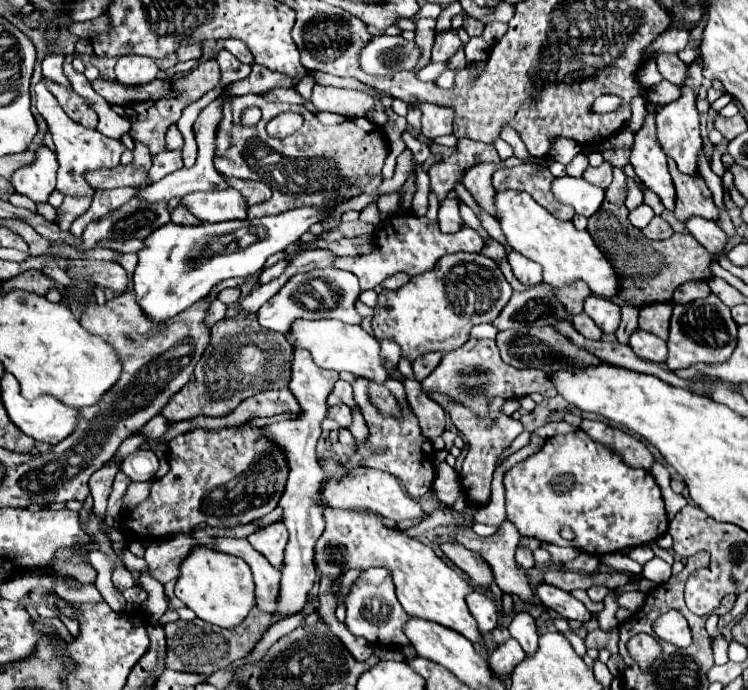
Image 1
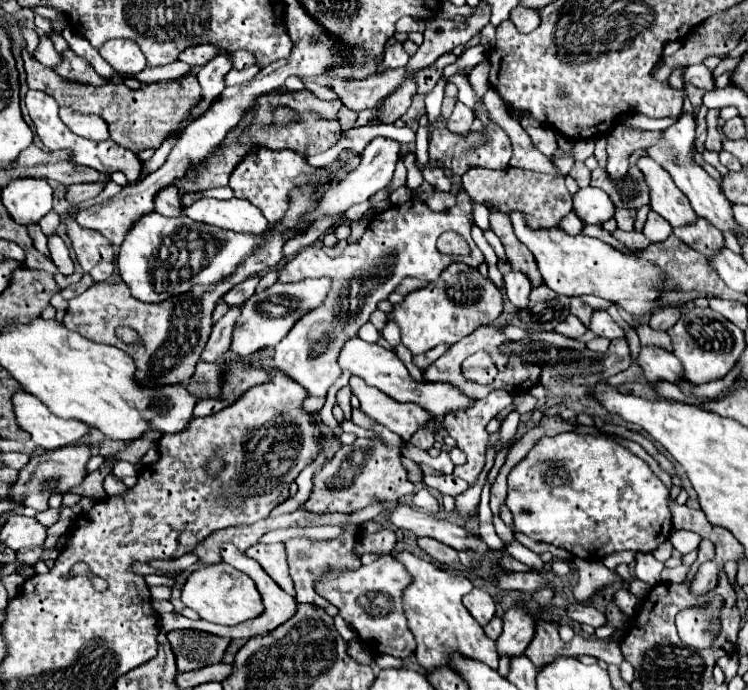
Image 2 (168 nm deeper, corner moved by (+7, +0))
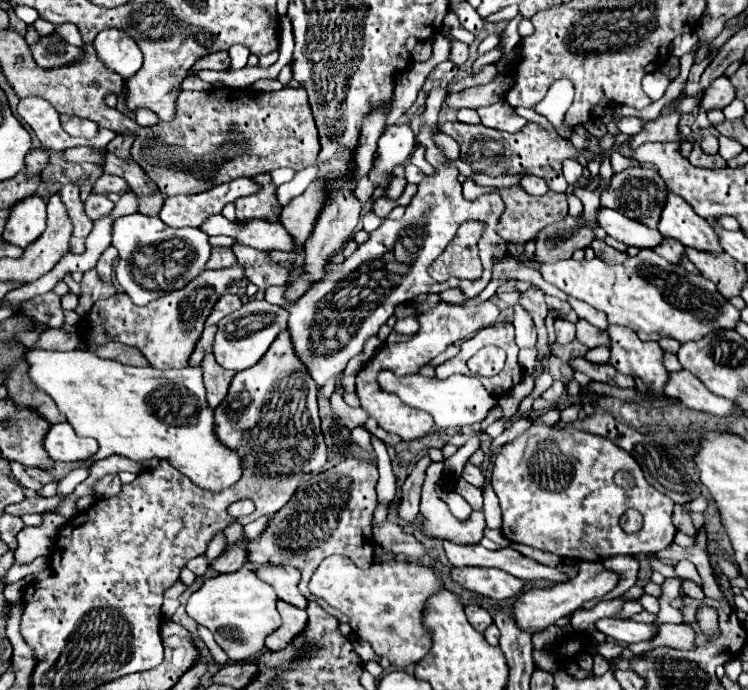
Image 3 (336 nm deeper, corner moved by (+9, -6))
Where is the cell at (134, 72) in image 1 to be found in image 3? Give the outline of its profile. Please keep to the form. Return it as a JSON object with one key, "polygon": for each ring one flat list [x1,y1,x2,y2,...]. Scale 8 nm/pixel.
{"polygon":[[106,29,94,39,94,49,106,69,112,69,122,79,132,77,142,65,142,53,138,45,118,29]]}

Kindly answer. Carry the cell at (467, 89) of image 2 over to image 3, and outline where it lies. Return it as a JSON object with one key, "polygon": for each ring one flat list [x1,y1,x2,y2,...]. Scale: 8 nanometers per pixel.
{"polygon":[[506,101,488,105,488,107,478,107,476,113,480,115,482,125,500,129,500,131,508,131,508,133,518,133,528,123,524,117,516,115,516,109,510,107]]}

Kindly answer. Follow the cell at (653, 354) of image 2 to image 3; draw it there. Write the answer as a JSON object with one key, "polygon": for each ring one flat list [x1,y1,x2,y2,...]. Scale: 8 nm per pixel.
{"polygon":[[686,369,668,373,664,395,680,399,686,407,694,411,706,411,716,417,728,417,732,413,732,401,704,389,704,385]]}

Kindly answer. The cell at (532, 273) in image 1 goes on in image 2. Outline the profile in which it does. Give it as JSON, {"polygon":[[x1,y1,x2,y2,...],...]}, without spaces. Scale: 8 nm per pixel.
{"polygon":[[510,271,504,275,506,281,506,297,516,309,526,309,528,307,528,297,530,297,530,283,526,283,526,275,518,275,516,271]]}

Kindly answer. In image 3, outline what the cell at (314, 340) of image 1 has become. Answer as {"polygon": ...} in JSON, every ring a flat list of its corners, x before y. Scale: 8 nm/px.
{"polygon":[[380,371,378,385,384,391,396,393,400,397,400,401,404,401,404,405,430,413,440,429,478,423,488,415,488,411,492,407,498,405,498,399,494,395,490,395,476,377,468,377,468,375,452,375,444,381,440,381,440,379,424,377,420,373,408,375,408,377,396,377,392,371]]}

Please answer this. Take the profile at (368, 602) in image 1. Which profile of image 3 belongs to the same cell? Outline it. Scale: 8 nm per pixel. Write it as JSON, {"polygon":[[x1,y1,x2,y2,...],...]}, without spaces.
{"polygon":[[326,557,310,579,310,593,324,599,330,607,348,615,352,633,370,643,378,657,386,657,392,667,406,669,418,663,430,649,430,637,422,627,422,611,428,597,442,587,432,569,416,561,396,559,358,569,348,557]]}

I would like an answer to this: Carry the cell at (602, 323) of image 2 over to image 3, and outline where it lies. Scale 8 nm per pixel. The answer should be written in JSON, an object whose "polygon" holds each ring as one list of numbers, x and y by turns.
{"polygon":[[608,325,610,337,610,365,620,373,628,373,636,379,636,385,656,395,662,393,668,381,668,371,662,365,664,351,656,341,640,341,628,327]]}

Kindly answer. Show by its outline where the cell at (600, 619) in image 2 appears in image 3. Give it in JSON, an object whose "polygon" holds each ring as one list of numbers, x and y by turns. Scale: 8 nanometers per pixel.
{"polygon":[[600,619,594,627,618,643,636,643,654,637,654,629,650,625,636,623,632,619]]}

